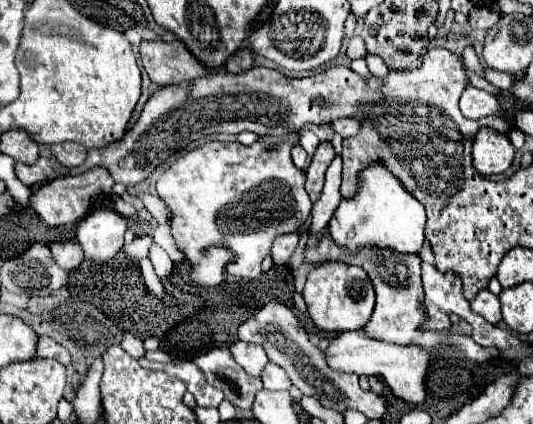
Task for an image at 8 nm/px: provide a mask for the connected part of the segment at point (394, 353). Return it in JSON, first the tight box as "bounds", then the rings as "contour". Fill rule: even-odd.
{"bounds":[326,331,432,403],"contour":[[[348,331],[340,333],[338,337],[330,339],[330,345],[326,347],[326,363],[344,373],[356,373],[356,375],[374,375],[380,377],[396,397],[410,401],[410,403],[422,403],[426,397],[426,387],[424,387],[424,377],[426,369],[432,361],[432,353],[420,347],[400,347],[394,343],[384,343],[384,341],[374,341],[368,339],[362,331]]]}

